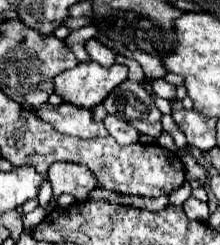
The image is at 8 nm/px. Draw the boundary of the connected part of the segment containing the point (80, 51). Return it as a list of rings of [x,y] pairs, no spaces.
[[[84,25],[80,29],[74,29],[70,31],[70,35],[64,39],[64,43],[68,45],[68,49],[76,55],[78,61],[90,61],[86,49],[84,49],[84,43],[96,35],[96,27],[94,25]]]

